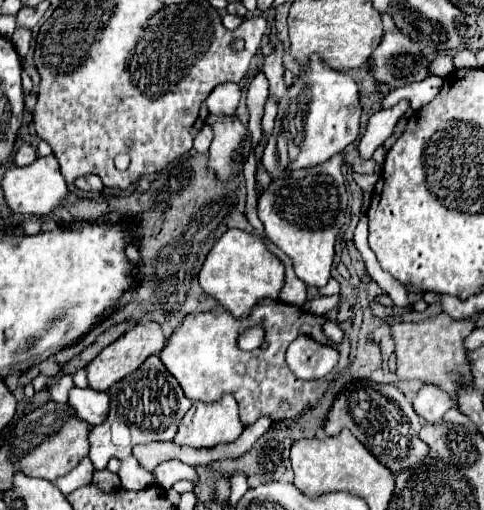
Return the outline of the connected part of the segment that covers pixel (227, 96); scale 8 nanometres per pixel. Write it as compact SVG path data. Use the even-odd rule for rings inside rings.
M225 82L225 84L219 84L211 94L209 94L209 100L207 100L207 106L209 106L209 112L211 114L221 114L221 116L233 116L235 110L237 110L237 104L239 104L239 98L241 98L241 90L237 84L233 82Z

